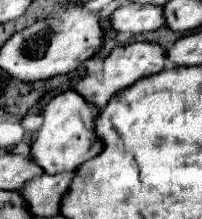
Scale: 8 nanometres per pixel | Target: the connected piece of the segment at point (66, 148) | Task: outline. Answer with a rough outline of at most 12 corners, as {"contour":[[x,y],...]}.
{"contour":[[77,91],[43,107],[31,157],[45,173],[75,171],[101,151],[99,107]]}

